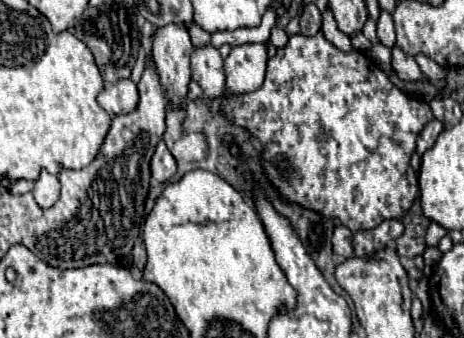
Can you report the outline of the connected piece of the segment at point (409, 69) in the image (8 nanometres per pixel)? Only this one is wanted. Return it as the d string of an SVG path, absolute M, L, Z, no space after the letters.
M398 47L392 49L392 67L394 67L396 75L402 81L420 81L420 79L424 79L424 73L418 67L416 59L408 53L402 53Z

